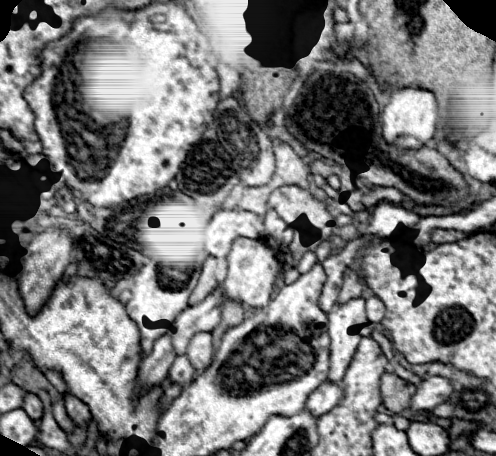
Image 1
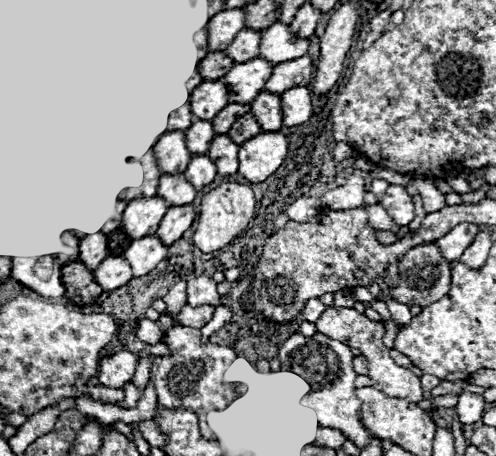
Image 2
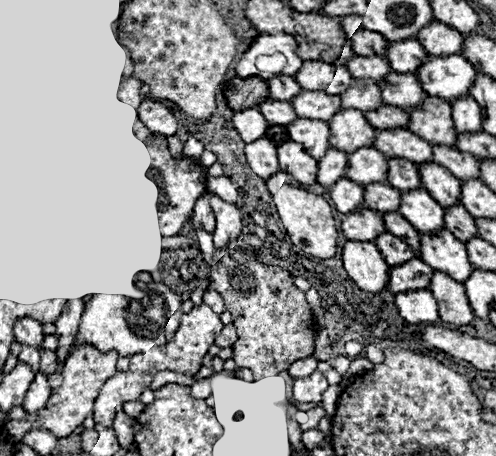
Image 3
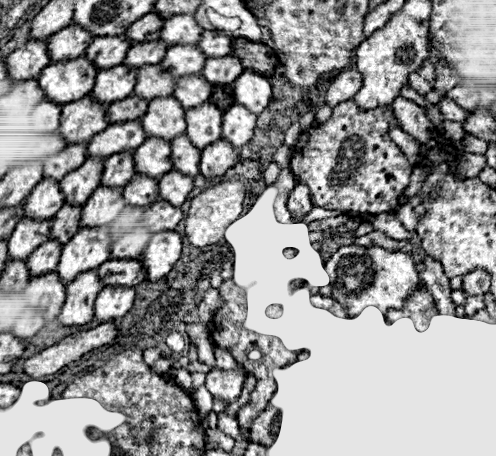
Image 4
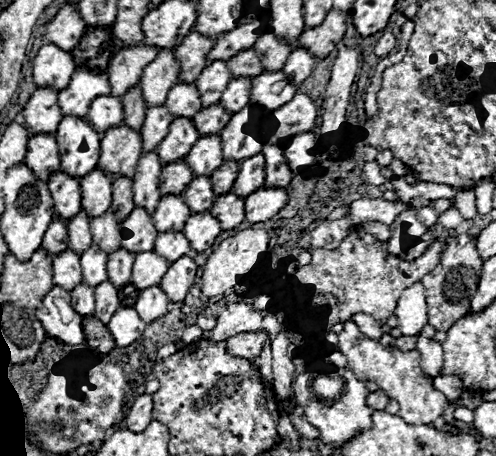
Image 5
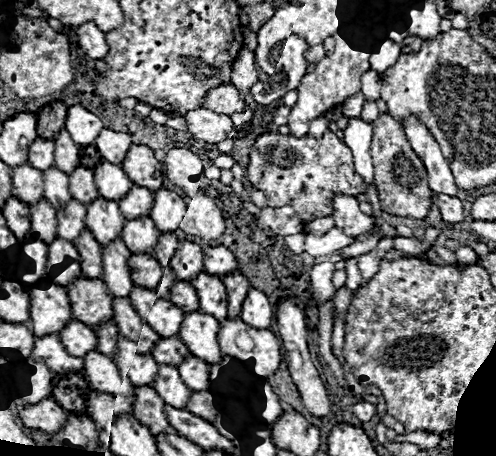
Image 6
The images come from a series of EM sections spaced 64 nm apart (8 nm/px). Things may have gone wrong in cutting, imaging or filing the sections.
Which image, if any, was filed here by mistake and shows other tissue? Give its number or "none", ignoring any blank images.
1

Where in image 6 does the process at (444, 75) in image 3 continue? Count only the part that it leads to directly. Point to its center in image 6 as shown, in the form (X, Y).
(50, 310)

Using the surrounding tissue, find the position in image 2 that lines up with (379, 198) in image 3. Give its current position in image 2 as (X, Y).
(199, 143)

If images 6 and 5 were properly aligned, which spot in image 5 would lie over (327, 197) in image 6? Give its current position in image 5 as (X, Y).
(374, 258)

